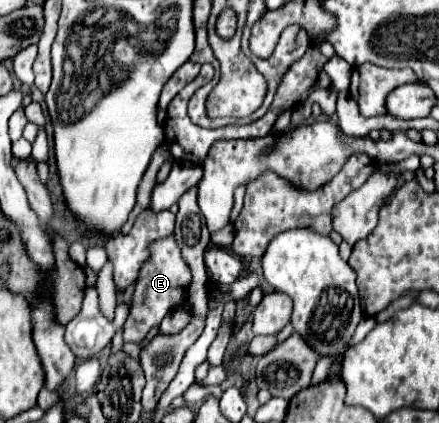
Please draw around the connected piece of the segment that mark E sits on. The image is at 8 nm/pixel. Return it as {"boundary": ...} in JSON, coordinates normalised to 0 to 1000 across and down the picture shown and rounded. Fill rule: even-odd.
{"boundary":[[[378,560],[378,565],[346,574],[342,598],[346,598],[346,608],[323,631],[319,660],[310,669],[301,730],[296,730],[296,745],[282,768],[282,806],[319,811],[333,797],[333,787],[369,759],[374,745],[383,745],[401,721],[419,716],[419,707],[428,702],[428,674],[433,674],[437,645],[433,645],[433,631],[419,622],[396,560]]]}

